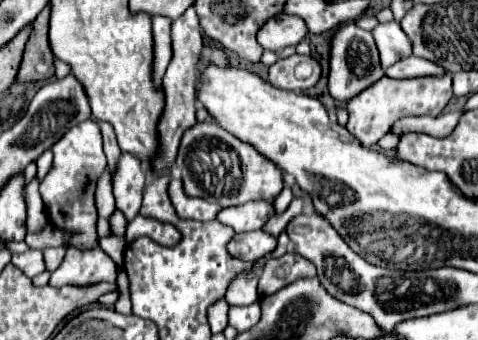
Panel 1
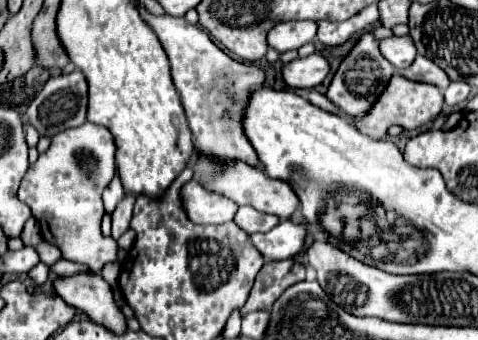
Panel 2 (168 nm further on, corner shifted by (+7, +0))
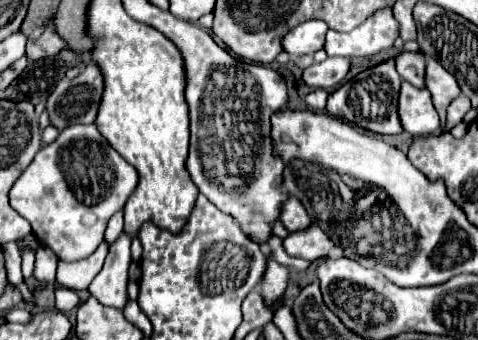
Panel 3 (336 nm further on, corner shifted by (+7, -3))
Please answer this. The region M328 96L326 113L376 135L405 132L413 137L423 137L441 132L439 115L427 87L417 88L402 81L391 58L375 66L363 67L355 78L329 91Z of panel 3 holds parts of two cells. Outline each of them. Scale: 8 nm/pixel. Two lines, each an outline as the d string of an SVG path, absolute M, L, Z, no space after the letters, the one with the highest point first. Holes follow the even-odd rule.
M391 58L375 66L365 66L355 78L329 91L326 113L376 135L400 134L402 126L398 118L398 98L401 83L401 75L397 73L395 61Z
M402 81L398 98L398 118L402 132L413 137L441 132L439 115L427 87L417 88Z

